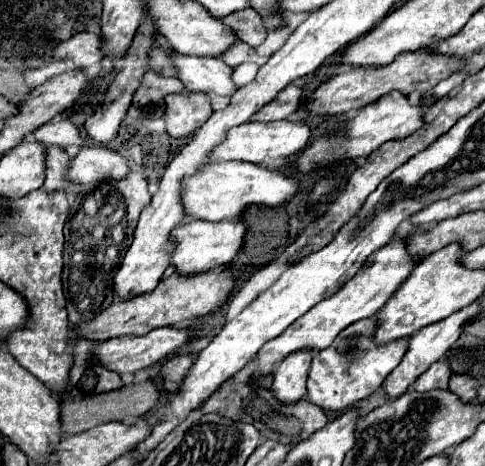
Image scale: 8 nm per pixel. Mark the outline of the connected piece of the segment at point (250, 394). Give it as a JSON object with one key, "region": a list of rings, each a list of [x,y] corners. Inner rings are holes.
{"region":[[[232,379],[226,381],[202,407],[202,413],[218,413],[222,417],[228,419],[236,419],[242,423],[252,423],[258,431],[260,431],[260,439],[262,441],[278,441],[284,445],[296,445],[300,441],[306,441],[312,433],[316,433],[320,427],[324,427],[328,423],[326,411],[308,403],[306,399],[302,399],[296,405],[284,405],[284,403],[276,403],[272,391],[268,389],[256,389],[256,387],[248,387],[248,383],[234,383]]]}

